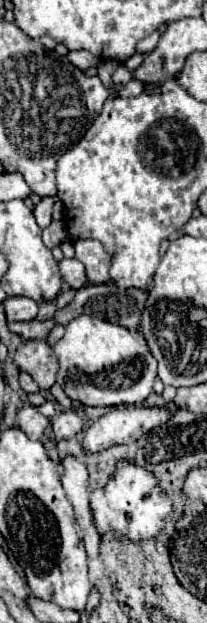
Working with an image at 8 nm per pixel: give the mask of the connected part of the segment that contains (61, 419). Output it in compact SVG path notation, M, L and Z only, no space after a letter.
M69 409L69 411L61 411L59 415L55 415L51 419L51 427L53 427L53 433L57 439L71 439L77 433L81 433L83 421L73 409Z

